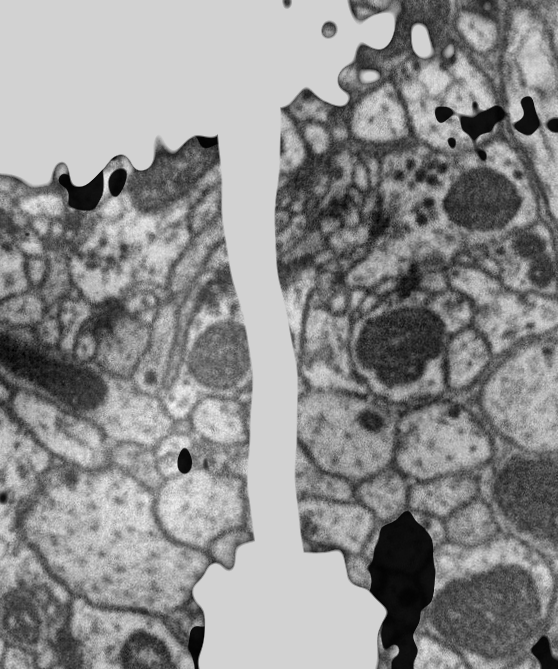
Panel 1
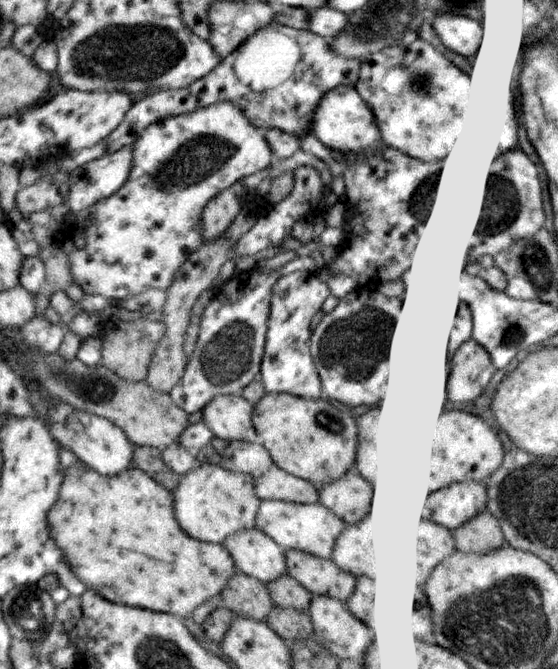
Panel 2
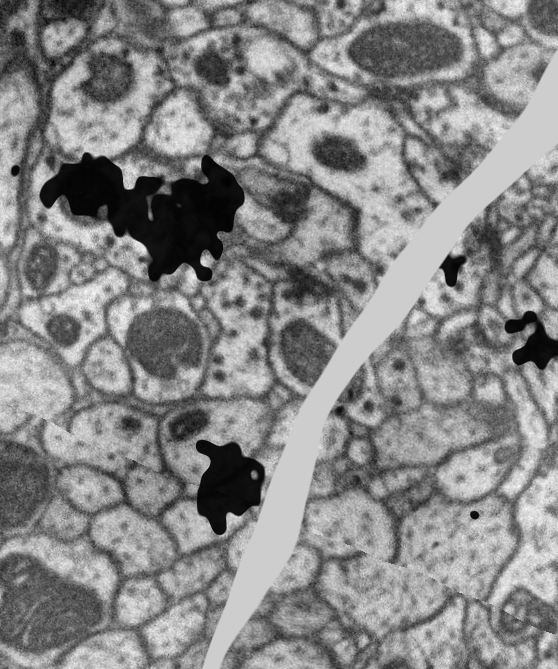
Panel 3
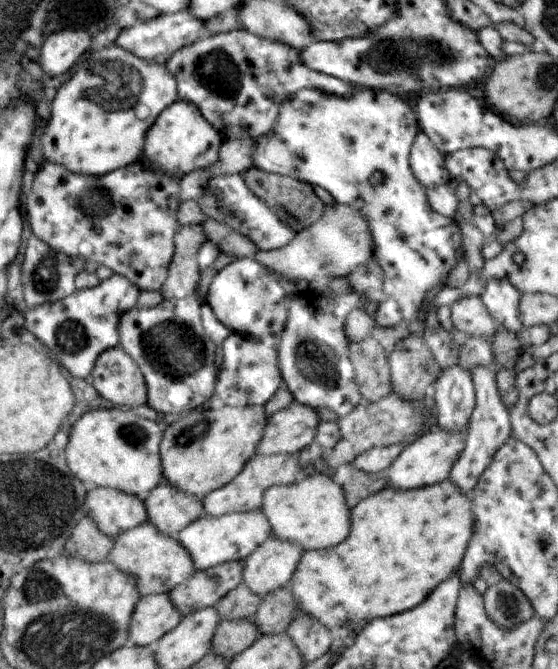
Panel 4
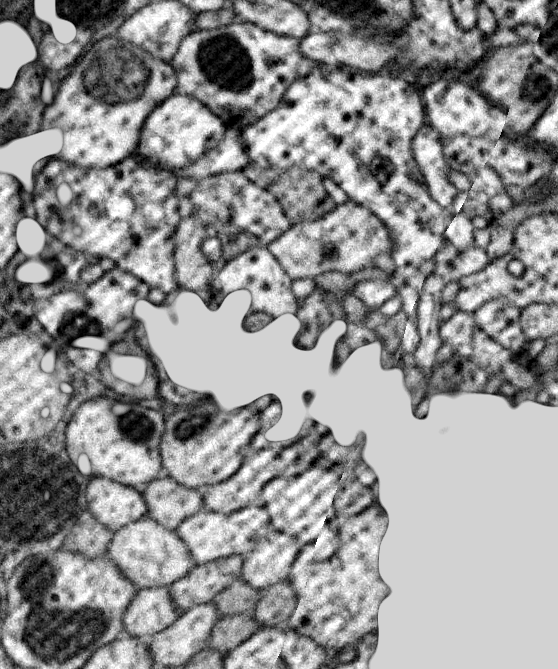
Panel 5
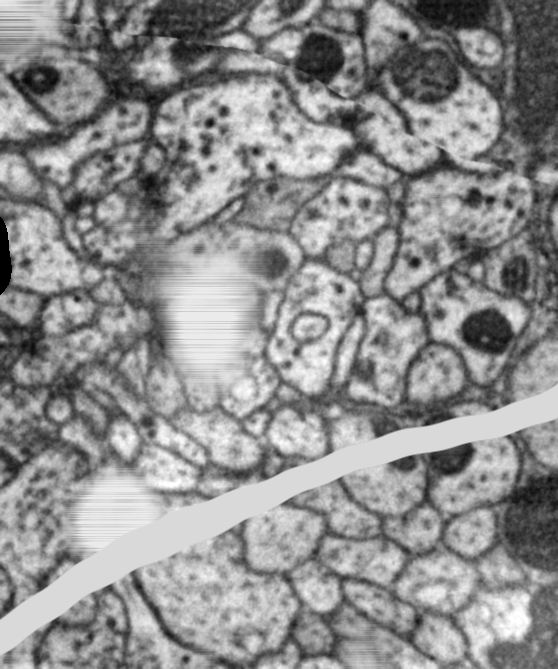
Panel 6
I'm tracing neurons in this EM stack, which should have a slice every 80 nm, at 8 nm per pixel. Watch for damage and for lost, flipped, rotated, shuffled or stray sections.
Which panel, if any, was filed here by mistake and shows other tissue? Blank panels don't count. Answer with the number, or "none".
none

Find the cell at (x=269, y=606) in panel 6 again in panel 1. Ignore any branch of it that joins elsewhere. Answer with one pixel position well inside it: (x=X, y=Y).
(x=99, y=531)

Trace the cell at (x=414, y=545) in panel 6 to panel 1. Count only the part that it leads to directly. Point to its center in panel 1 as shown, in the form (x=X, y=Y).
(x=388, y=495)

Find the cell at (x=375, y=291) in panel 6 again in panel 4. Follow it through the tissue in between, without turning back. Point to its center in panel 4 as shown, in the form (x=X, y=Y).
(x=181, y=277)

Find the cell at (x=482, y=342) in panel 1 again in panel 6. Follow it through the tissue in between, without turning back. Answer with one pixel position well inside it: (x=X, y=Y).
(x=441, y=372)

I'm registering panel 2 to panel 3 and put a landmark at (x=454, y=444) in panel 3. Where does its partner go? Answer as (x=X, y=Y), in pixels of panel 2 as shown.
(x=125, y=422)

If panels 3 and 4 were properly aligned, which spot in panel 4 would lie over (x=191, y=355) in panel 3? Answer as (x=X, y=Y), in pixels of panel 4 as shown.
(x=201, y=362)

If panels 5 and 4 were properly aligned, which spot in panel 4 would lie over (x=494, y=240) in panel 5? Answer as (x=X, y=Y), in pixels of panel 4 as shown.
(x=499, y=229)

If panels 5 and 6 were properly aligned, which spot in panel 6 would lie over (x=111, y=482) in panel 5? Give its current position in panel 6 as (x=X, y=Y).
(x=471, y=508)

